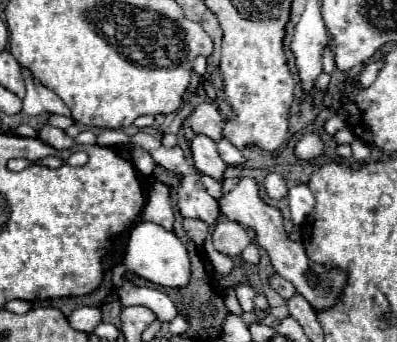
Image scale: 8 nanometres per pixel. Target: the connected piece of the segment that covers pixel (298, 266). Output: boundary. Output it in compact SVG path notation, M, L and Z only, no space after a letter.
M201 176L201 182L205 184L207 192L219 202L219 212L223 218L239 222L241 226L249 228L255 232L255 240L259 242L259 246L269 254L273 268L279 276L287 278L299 294L303 294L309 304L319 310L319 308L329 308L331 304L335 304L335 300L341 294L341 288L345 286L345 272L339 270L327 270L323 266L317 266L315 262L311 262L303 250L301 242L291 242L283 230L283 214L279 208L267 204L261 196L259 196L259 184L255 178L243 176L239 180L239 184L231 190L231 192L223 192L223 182L215 180L211 176Z

